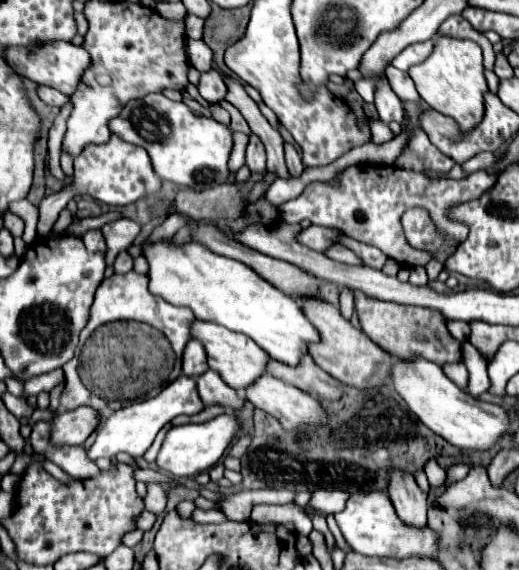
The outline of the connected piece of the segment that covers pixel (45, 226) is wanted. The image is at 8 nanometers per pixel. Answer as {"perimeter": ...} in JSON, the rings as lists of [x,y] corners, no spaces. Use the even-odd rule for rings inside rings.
{"perimeter":[[[112,134],[112,138],[106,144],[88,144],[74,160],[74,176],[70,184],[64,184],[60,192],[54,192],[44,198],[40,208],[40,222],[38,232],[42,236],[50,234],[52,224],[58,220],[60,208],[64,208],[74,196],[92,196],[98,202],[112,204],[112,206],[124,206],[130,202],[136,202],[138,198],[146,194],[154,194],[160,190],[160,178],[150,166],[150,158],[144,148],[130,144],[122,140],[120,136]]]}

